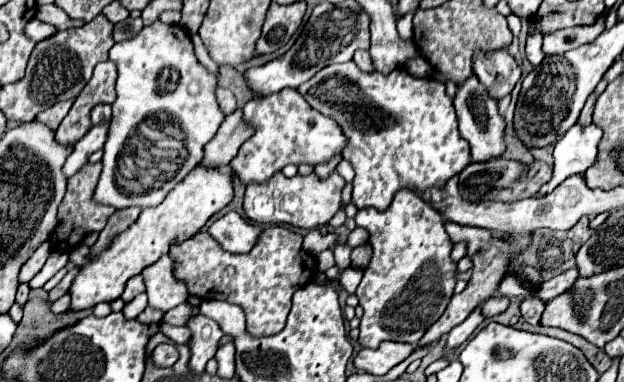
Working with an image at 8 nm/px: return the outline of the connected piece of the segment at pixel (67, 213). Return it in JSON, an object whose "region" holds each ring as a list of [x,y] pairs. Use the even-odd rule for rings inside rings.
{"region":[[[87,163],[73,177],[69,177],[69,181],[67,181],[67,193],[65,193],[63,203],[59,207],[59,225],[53,231],[53,235],[49,237],[49,241],[51,241],[51,245],[53,245],[55,251],[67,251],[67,253],[73,251],[75,247],[79,247],[81,239],[89,231],[101,231],[107,225],[107,219],[115,213],[115,209],[105,207],[105,205],[97,205],[93,201],[93,191],[95,191],[99,173],[101,173],[101,163],[97,163],[97,165]]]}

